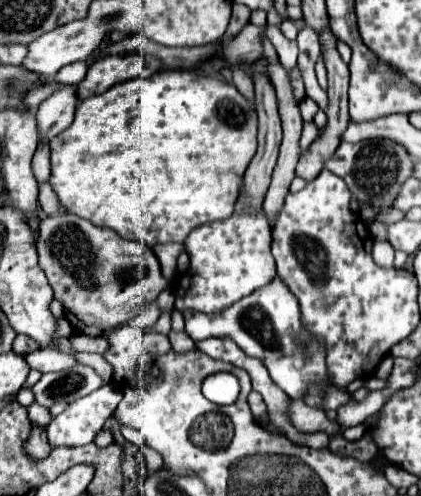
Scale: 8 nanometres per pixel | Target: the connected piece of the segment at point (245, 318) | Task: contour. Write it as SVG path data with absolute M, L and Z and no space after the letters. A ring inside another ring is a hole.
M278 277L266 285L264 289L256 289L248 297L242 297L222 313L182 313L186 321L186 333L194 341L202 341L208 337L228 337L232 339L244 353L250 357L260 359L272 381L290 397L290 399L302 399L310 393L312 387L324 389L322 395L322 409L340 409L348 401L352 401L352 395L348 393L346 387L338 387L330 383L328 369L326 369L326 345L322 339L316 339L314 335L306 335L302 327L302 315L300 315L300 305L296 297L286 291L286 285L278 281Z

